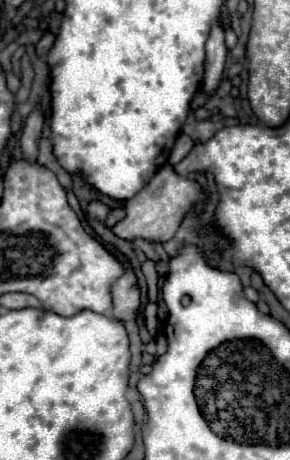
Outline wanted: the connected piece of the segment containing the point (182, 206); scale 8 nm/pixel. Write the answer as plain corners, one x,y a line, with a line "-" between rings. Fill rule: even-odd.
163,165
153,179
149,181
147,187
143,187
143,191
139,191
133,199
127,201
125,209
127,215
123,221
119,221
113,227
113,233
119,235
121,239
135,239
135,237
143,237
143,239
151,239
151,241
169,241
175,231
179,229
183,217
187,215
187,211
203,201
207,197
207,193
201,189
201,185
193,179
185,179
181,175
177,175
173,171
171,165
-
165,221
167,221
167,233
165,233

